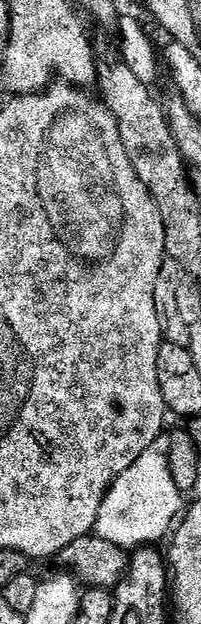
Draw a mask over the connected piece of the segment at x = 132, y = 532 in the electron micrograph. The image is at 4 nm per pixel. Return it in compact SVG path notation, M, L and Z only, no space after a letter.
M169 437L158 438L141 452L133 468L121 472L118 480L107 489L94 533L101 540L124 548L147 548L159 544L163 537L166 539L172 533L177 519L184 513L183 500L184 495L174 484L173 472L170 471Z

